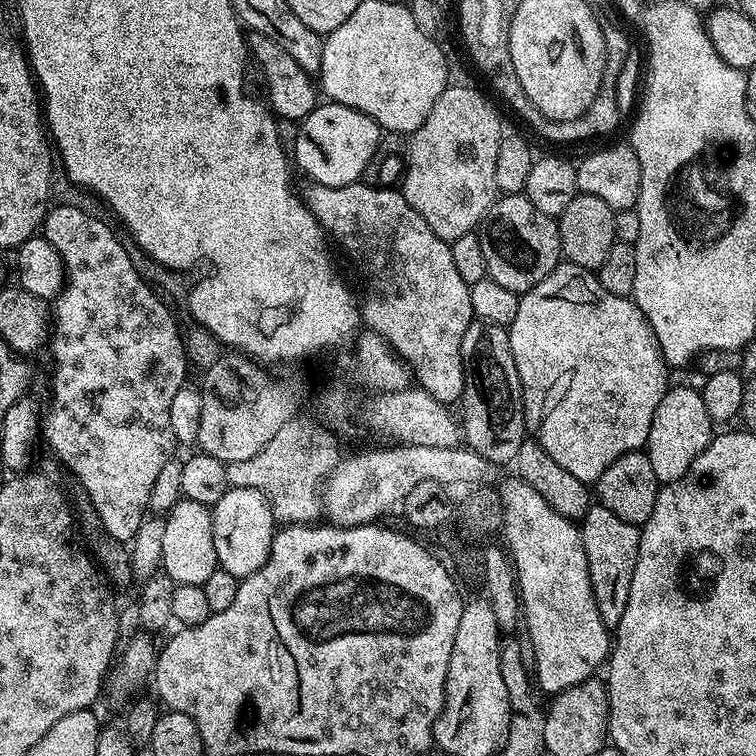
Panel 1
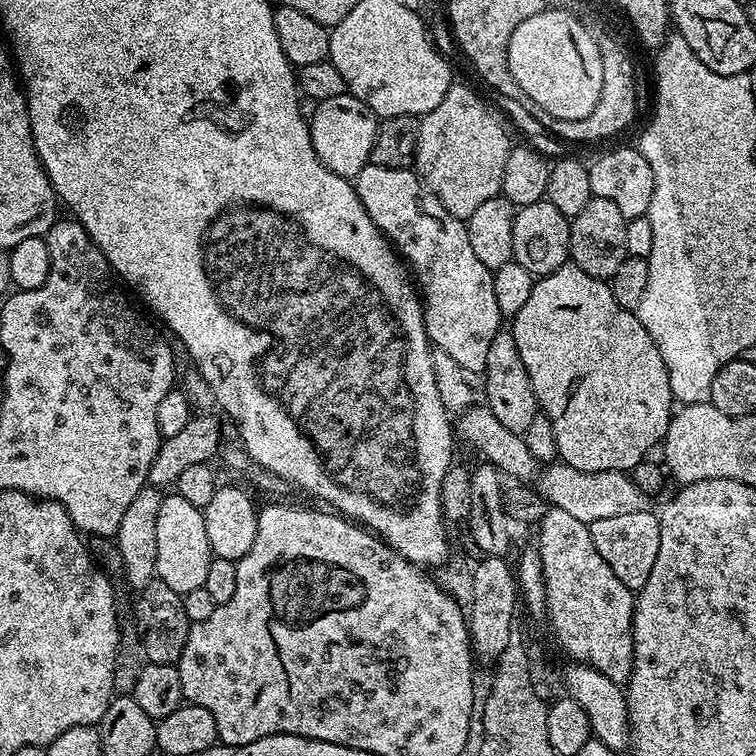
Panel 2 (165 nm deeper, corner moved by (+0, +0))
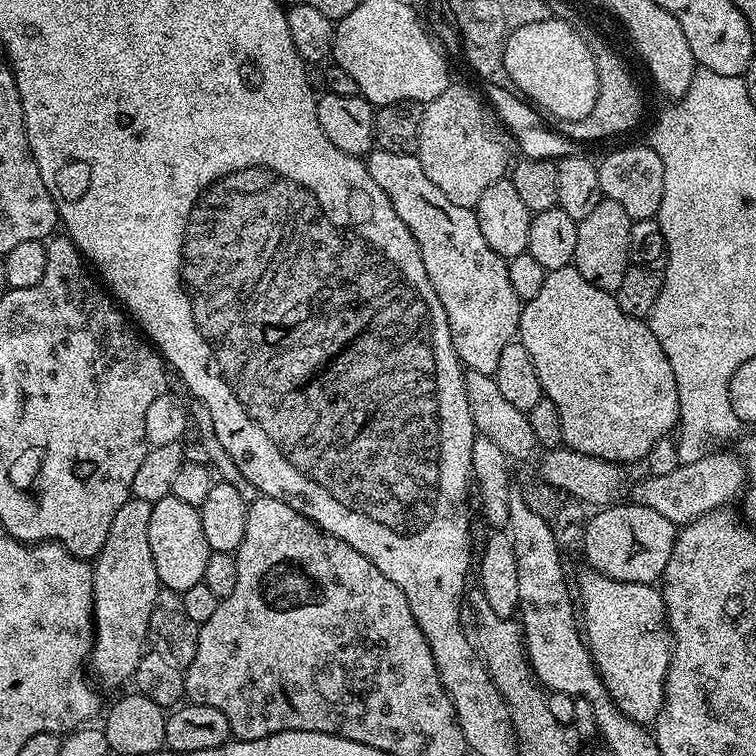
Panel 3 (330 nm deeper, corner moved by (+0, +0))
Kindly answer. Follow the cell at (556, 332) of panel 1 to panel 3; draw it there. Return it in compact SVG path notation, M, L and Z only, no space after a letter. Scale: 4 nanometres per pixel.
M575 266L545 275L542 290L521 307L518 340L530 350L530 362L534 362L534 370L538 370L540 391L558 406L564 444L574 451L629 466L635 460L643 461L654 444L677 427L680 419L678 386L666 350L658 346L658 338L654 338L644 320L622 314L615 295L586 282Z

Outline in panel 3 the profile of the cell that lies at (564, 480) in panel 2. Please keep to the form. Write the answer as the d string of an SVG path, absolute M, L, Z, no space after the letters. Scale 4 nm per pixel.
M713 450L708 455L698 458L698 462L679 463L670 474L652 476L645 475L645 480L636 488L635 503L650 506L650 510L658 510L662 518L670 518L677 526L697 520L715 508L731 505L732 499L739 497L745 491L746 473L744 462L735 451L719 452Z

